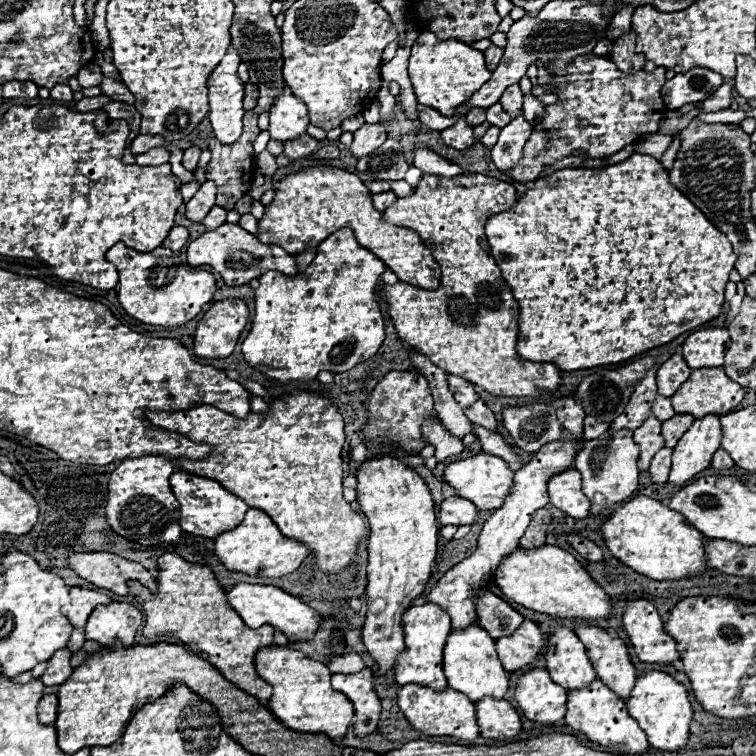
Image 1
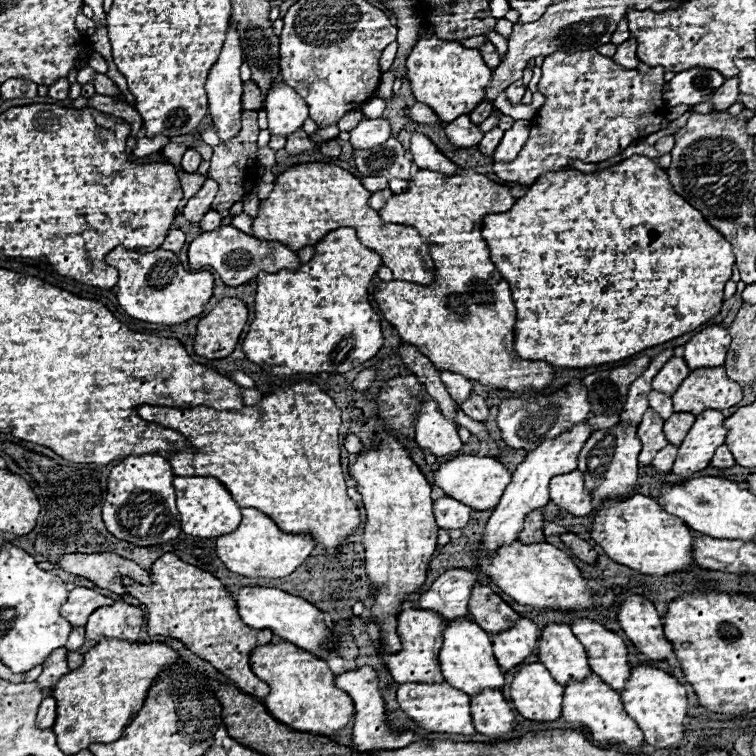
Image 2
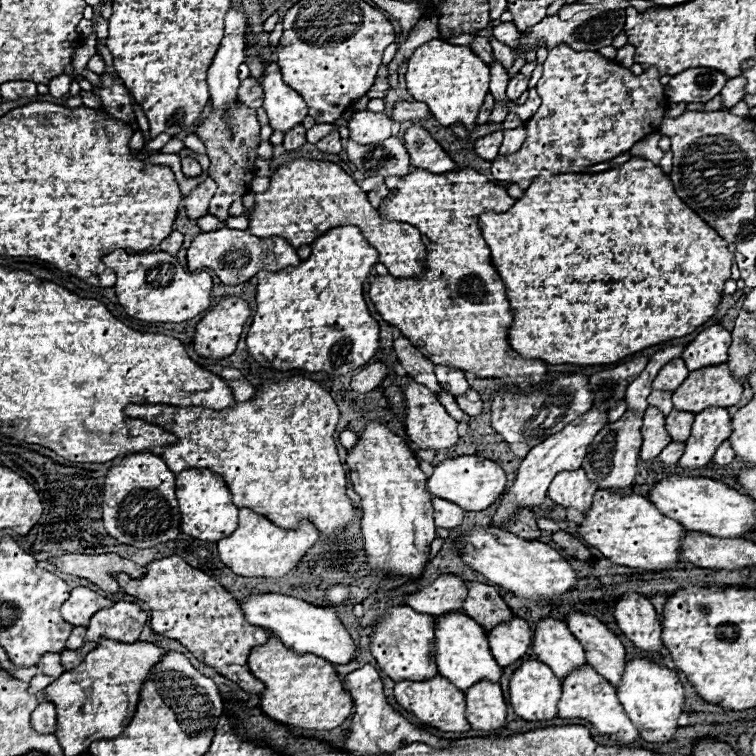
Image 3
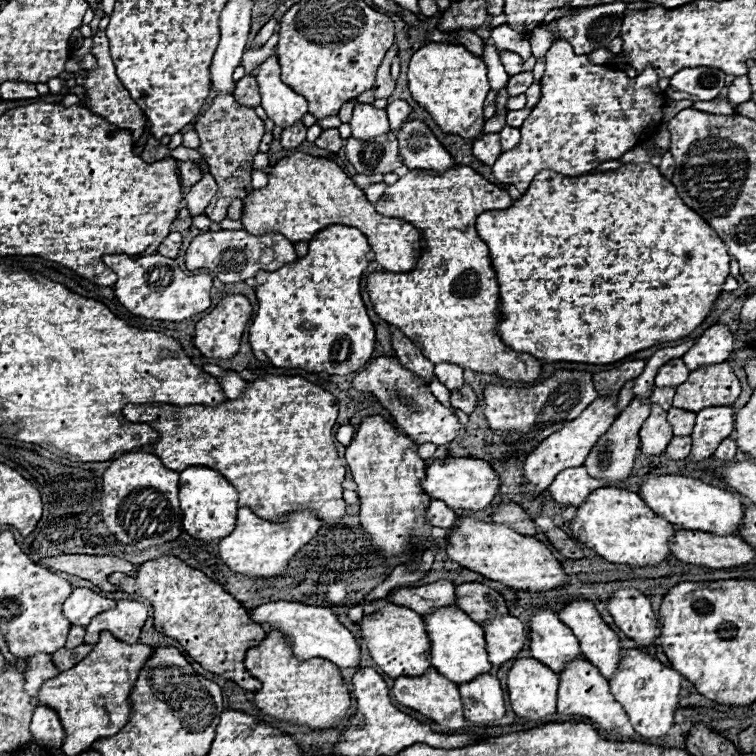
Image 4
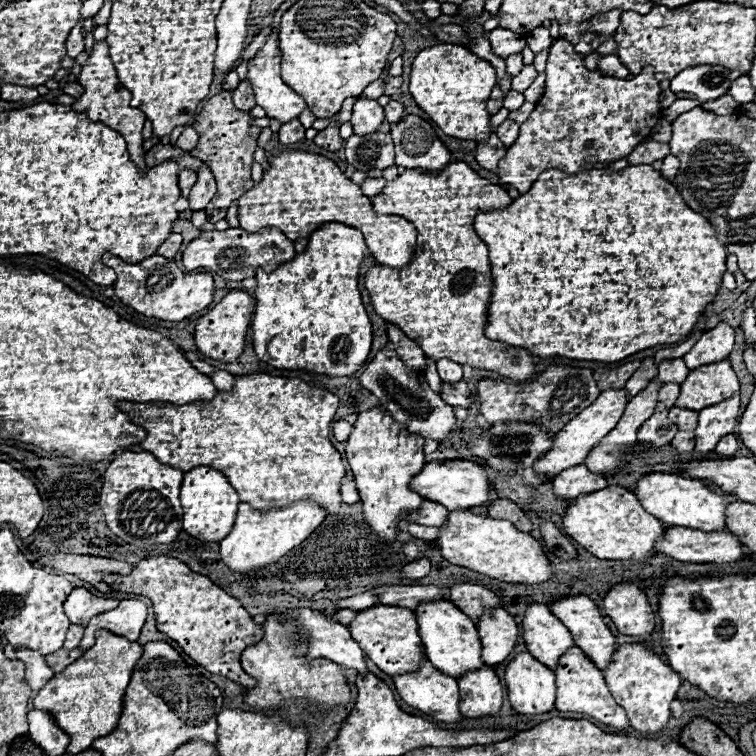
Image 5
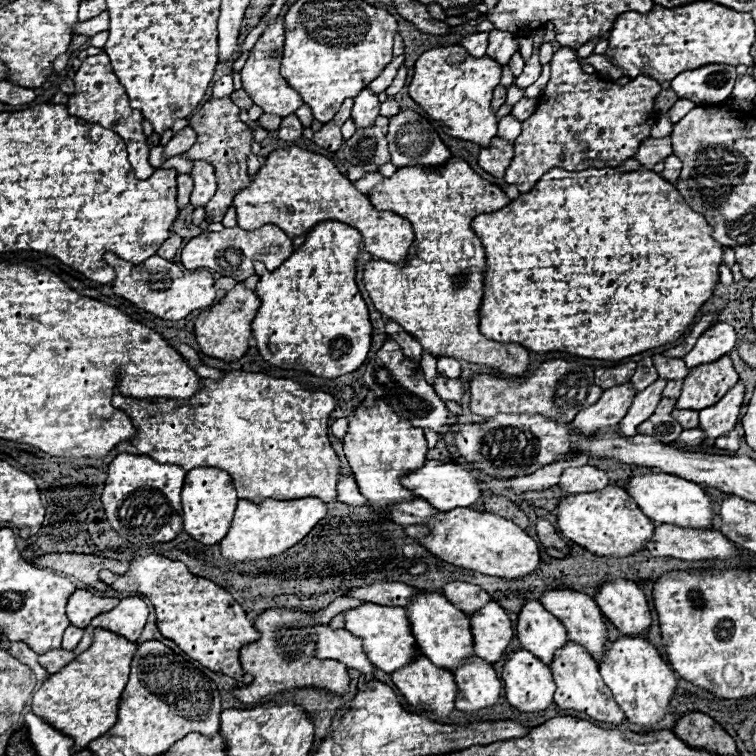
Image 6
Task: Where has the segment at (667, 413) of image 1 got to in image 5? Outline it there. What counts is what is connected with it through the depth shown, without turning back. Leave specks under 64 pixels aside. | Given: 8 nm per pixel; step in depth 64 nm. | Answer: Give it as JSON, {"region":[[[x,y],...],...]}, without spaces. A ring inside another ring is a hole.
{"region":[[[664,384],[664,386],[660,388],[660,392],[658,392],[658,398],[660,398],[660,402],[664,402],[668,408],[672,408],[678,394],[680,394],[680,386],[678,386],[678,384]]]}

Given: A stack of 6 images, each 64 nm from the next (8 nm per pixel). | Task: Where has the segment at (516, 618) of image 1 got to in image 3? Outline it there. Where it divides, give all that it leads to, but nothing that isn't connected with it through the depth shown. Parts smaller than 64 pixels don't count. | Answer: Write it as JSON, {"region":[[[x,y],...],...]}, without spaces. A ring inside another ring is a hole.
{"region":[[[468,582],[466,588],[468,588],[468,596],[462,604],[462,610],[486,630],[514,616],[510,608],[506,606],[506,602],[500,598],[496,588],[480,584],[480,582]]]}

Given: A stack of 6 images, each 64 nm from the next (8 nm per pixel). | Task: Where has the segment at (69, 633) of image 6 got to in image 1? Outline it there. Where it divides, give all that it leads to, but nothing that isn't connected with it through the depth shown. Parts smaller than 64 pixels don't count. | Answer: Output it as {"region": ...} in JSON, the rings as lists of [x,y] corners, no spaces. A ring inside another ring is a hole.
{"region":[[[74,628],[72,636],[70,636],[70,640],[68,640],[68,650],[70,650],[70,652],[78,652],[84,642],[86,642],[86,638],[84,638],[84,628]]]}

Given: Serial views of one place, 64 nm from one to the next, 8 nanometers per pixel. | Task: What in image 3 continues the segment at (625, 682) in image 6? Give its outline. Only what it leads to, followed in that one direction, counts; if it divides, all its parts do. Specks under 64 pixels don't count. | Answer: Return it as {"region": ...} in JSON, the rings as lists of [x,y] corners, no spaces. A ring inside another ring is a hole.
{"region":[[[632,658],[624,666],[624,674],[620,678],[620,684],[616,686],[616,694],[644,740],[662,744],[674,736],[678,728],[678,716],[682,714],[684,706],[684,688],[674,670],[662,668],[648,658]]]}

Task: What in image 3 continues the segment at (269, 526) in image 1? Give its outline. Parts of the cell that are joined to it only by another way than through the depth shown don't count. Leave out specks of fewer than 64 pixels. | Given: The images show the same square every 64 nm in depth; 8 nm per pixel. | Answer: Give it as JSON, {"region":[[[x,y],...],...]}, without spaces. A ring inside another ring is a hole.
{"region":[[[240,508],[238,528],[228,536],[218,540],[220,560],[232,568],[234,574],[246,578],[280,578],[288,574],[304,556],[304,552],[318,540],[318,528],[308,520],[300,520],[296,530],[284,530],[274,526],[270,520],[258,516],[250,508]]]}

